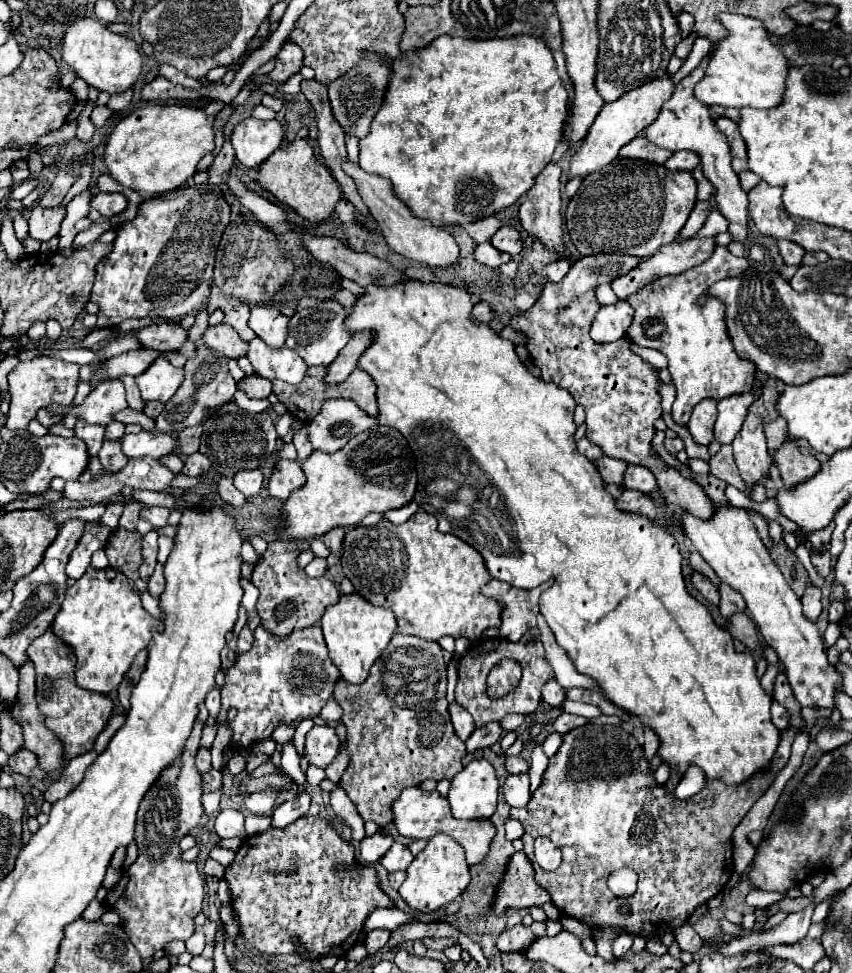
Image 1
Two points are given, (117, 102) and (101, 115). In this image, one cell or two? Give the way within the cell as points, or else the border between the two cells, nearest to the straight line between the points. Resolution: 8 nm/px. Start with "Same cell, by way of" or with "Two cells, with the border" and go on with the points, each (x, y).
Two cells, with the border (107, 105), (111, 110), (114, 110), (115, 112), (119, 113)

